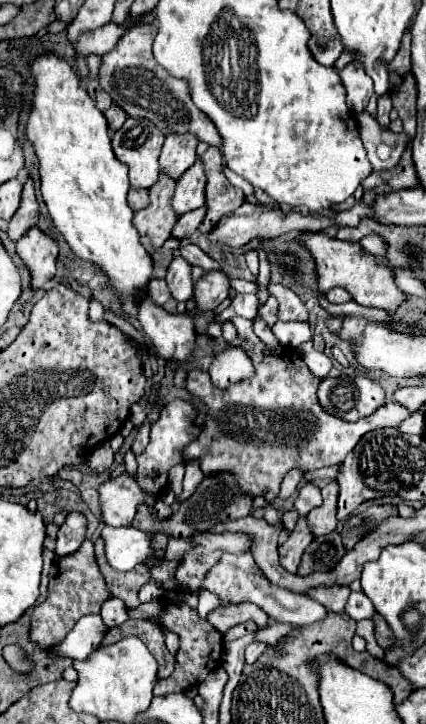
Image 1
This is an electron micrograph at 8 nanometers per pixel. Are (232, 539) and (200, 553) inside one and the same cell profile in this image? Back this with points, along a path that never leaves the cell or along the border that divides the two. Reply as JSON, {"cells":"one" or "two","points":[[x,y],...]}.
{"cells":"one","points":[[207,550]]}

